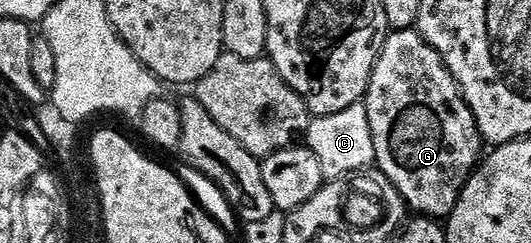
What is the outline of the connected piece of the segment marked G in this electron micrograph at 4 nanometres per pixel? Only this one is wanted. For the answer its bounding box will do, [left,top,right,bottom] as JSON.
[364,29,484,217]

